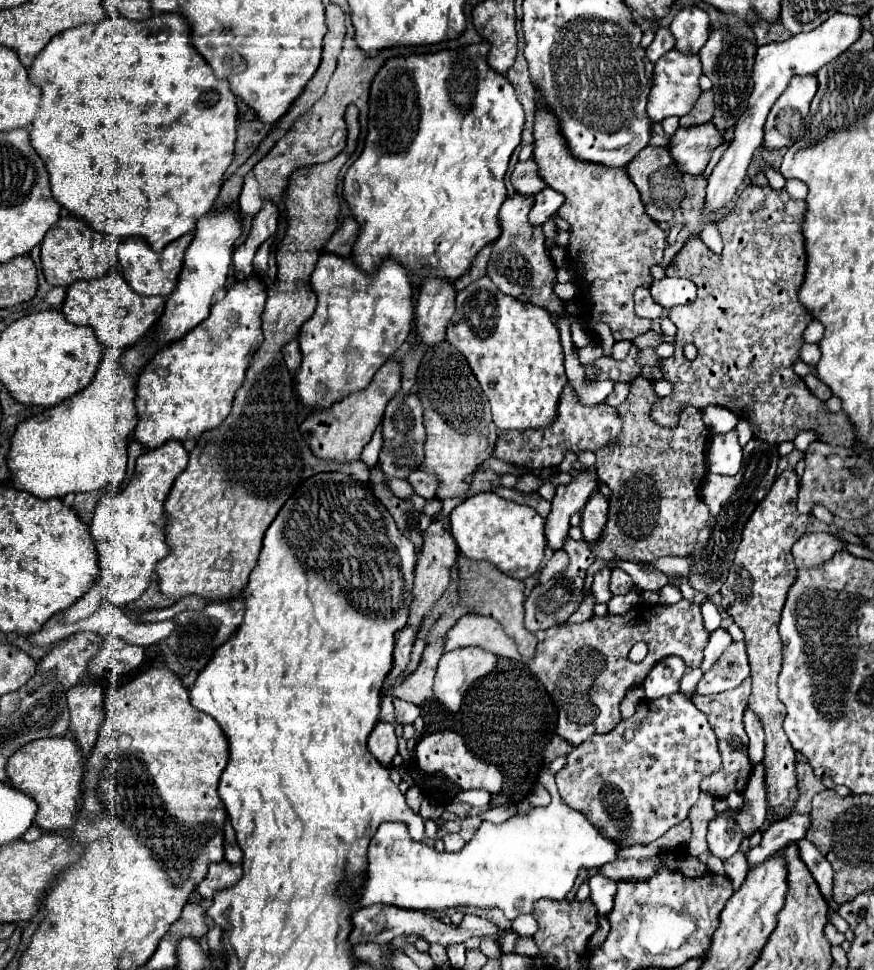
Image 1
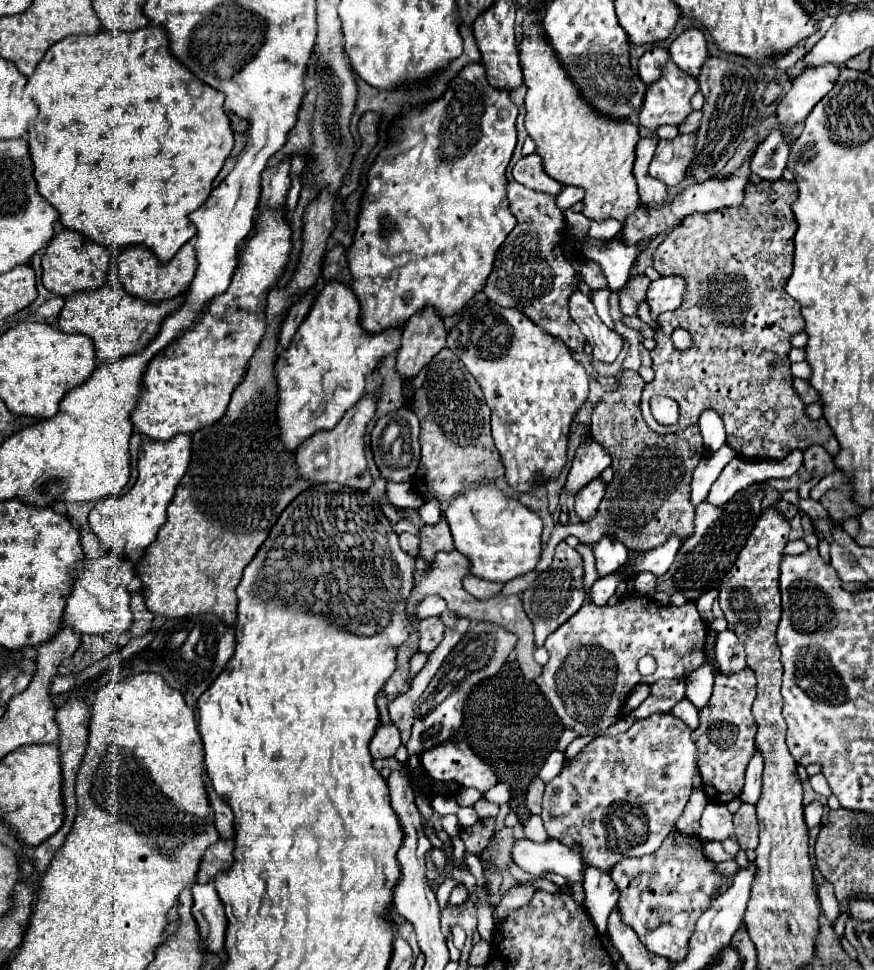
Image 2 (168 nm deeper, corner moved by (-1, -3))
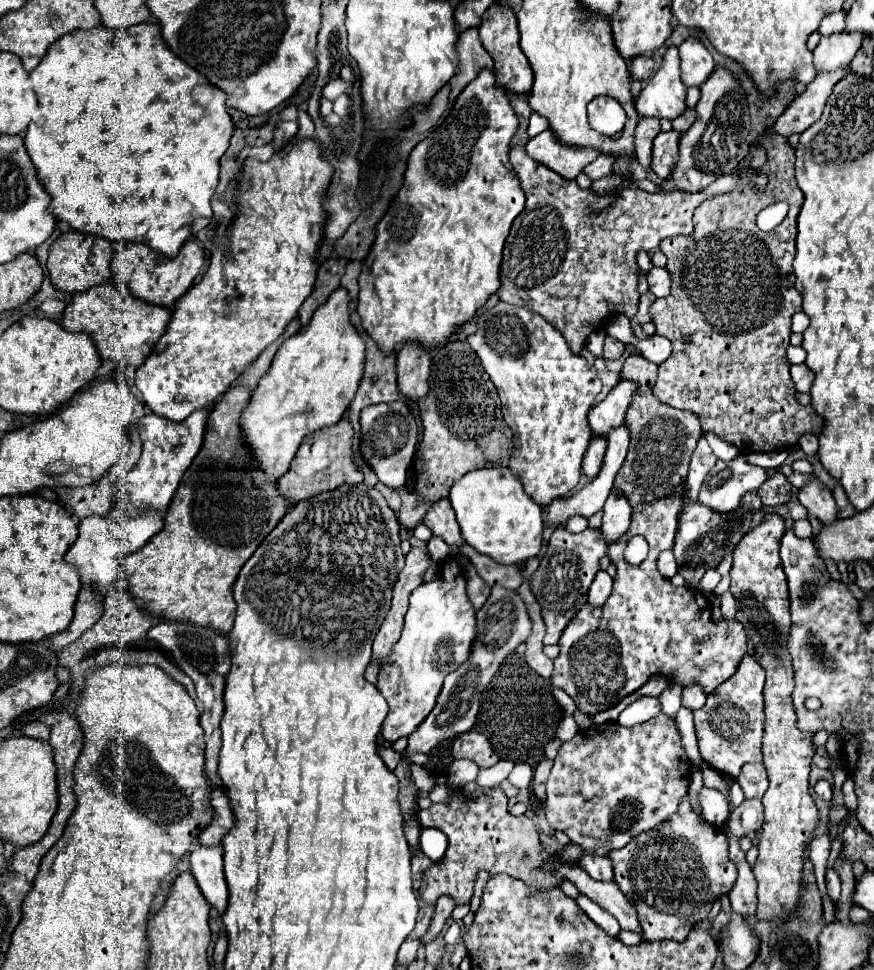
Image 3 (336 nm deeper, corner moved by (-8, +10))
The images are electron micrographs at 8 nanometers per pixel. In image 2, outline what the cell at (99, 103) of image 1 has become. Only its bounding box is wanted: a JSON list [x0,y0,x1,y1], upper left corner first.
[25,25,233,261]

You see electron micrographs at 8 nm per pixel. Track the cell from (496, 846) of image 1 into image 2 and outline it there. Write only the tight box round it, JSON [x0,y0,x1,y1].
[511,839,583,903]

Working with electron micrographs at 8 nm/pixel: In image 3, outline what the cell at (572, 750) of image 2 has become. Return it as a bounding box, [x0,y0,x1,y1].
[618,696,660,726]

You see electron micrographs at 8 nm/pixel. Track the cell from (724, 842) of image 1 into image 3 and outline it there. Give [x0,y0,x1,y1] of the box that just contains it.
[698,786,730,828]

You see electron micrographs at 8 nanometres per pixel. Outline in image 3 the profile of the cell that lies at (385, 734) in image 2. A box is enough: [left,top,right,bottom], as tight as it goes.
[378,556,476,742]

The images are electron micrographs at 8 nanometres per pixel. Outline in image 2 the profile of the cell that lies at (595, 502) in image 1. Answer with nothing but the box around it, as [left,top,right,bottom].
[575,479,605,521]

